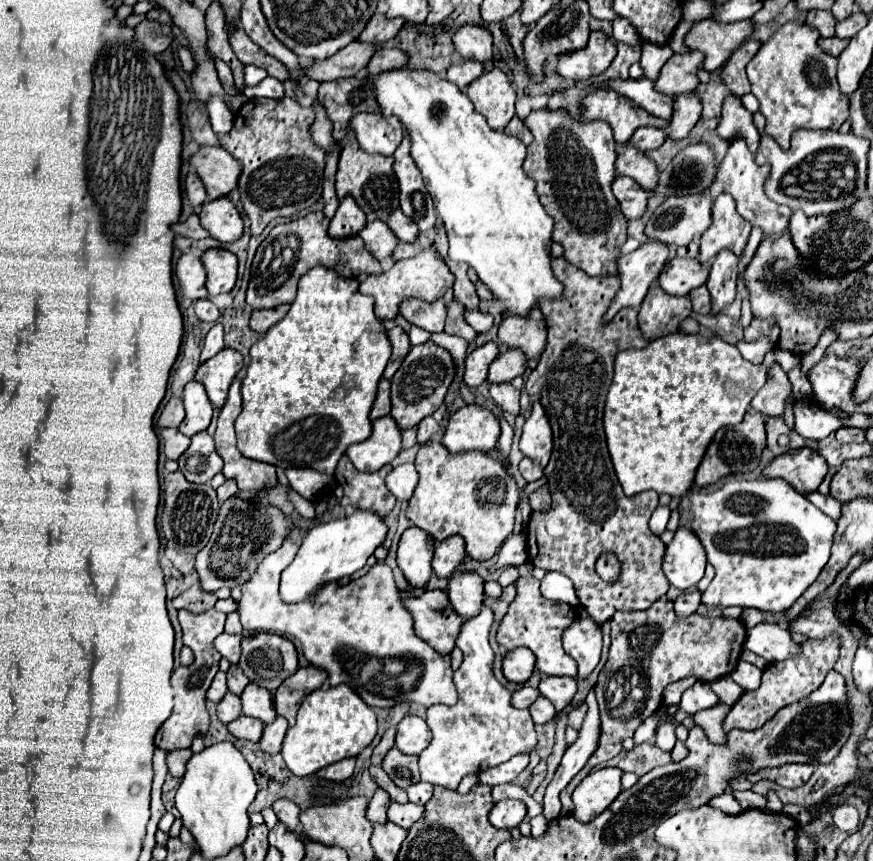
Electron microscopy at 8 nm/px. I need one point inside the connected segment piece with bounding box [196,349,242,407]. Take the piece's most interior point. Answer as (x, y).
(216, 374)

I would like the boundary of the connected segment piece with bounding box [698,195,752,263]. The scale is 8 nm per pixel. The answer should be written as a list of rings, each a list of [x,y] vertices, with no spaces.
[[[730,195],[714,199],[712,227],[704,231],[700,239],[700,263],[710,263],[722,249],[730,249],[734,255],[742,255],[752,225],[738,215],[736,201]]]

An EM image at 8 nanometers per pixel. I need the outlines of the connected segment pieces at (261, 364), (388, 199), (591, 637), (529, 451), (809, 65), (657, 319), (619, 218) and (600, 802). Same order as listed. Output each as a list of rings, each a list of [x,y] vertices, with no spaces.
[[[314,267],[312,271],[308,271],[300,283],[298,283],[298,295],[290,307],[290,311],[286,313],[286,317],[276,323],[258,343],[252,345],[250,349],[250,365],[246,369],[246,377],[242,379],[242,413],[236,419],[236,437],[238,437],[238,451],[248,457],[248,459],[256,459],[256,461],[264,461],[270,465],[278,465],[282,469],[290,467],[310,467],[314,471],[320,471],[328,477],[334,475],[334,469],[340,461],[340,457],[344,455],[344,451],[348,449],[348,445],[352,443],[362,443],[372,435],[372,421],[370,421],[370,409],[374,405],[376,399],[376,391],[378,391],[378,381],[382,379],[382,373],[386,369],[386,363],[390,359],[392,353],[392,343],[384,331],[382,321],[374,315],[374,299],[360,295],[358,293],[358,281],[356,279],[348,279],[338,275],[334,269],[328,267]]]
[[[346,141],[342,147],[342,155],[338,161],[338,175],[336,175],[336,195],[342,201],[346,195],[352,195],[360,209],[366,213],[368,221],[380,219],[386,221],[388,215],[398,209],[398,197],[400,197],[400,187],[398,179],[392,169],[394,157],[386,155],[374,155],[366,153],[358,141]]]
[[[578,609],[576,625],[564,633],[564,649],[578,663],[578,679],[586,679],[600,661],[602,633],[588,611]]]
[[[534,403],[530,417],[524,423],[524,431],[520,437],[520,451],[544,467],[550,461],[552,453],[552,429],[544,415],[540,403]]]
[[[786,23],[770,41],[766,41],[754,59],[748,63],[748,79],[752,93],[760,103],[760,113],[766,117],[766,135],[788,151],[792,133],[798,129],[840,129],[848,119],[848,97],[836,81],[838,59],[826,55],[818,47],[818,37],[812,27]]]
[[[652,285],[638,313],[640,331],[648,341],[668,333],[678,333],[682,321],[690,315],[690,311],[692,305],[688,297],[668,295],[658,285]]]
[[[532,111],[526,117],[526,127],[532,131],[534,141],[528,145],[528,157],[524,161],[524,171],[536,181],[536,193],[540,203],[554,219],[552,239],[564,247],[564,257],[570,263],[576,263],[588,275],[620,275],[618,257],[620,247],[628,239],[628,221],[620,211],[618,199],[612,195],[612,181],[616,179],[616,141],[608,123],[576,123],[570,115],[562,111]]]
[[[604,767],[588,773],[574,789],[574,815],[582,823],[590,823],[620,795],[622,771],[618,767]]]

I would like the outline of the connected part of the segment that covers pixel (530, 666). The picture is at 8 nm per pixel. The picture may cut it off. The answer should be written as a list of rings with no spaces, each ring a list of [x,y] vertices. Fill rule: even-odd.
[[[518,647],[504,657],[502,671],[504,677],[512,683],[520,683],[520,685],[526,683],[532,677],[534,669],[536,669],[536,657],[526,647]]]

